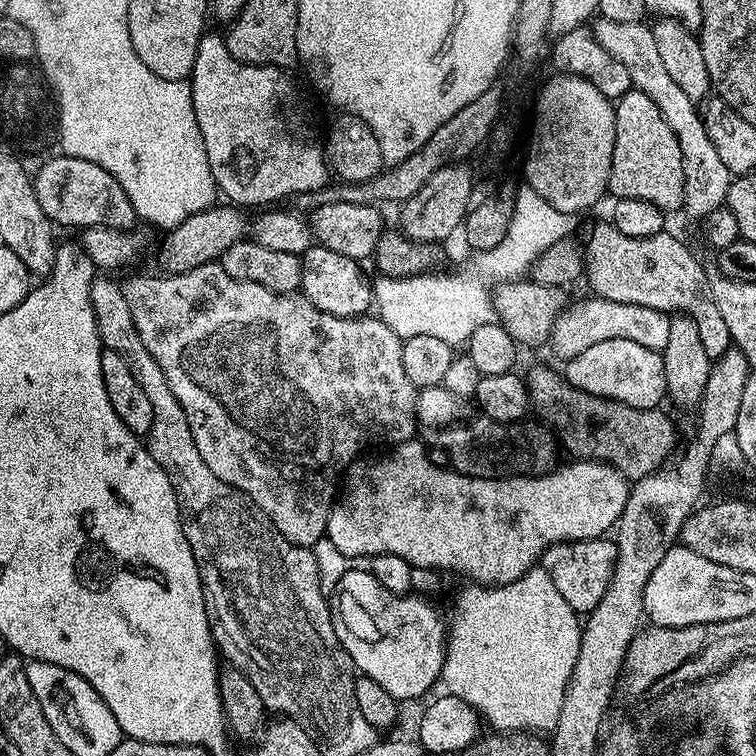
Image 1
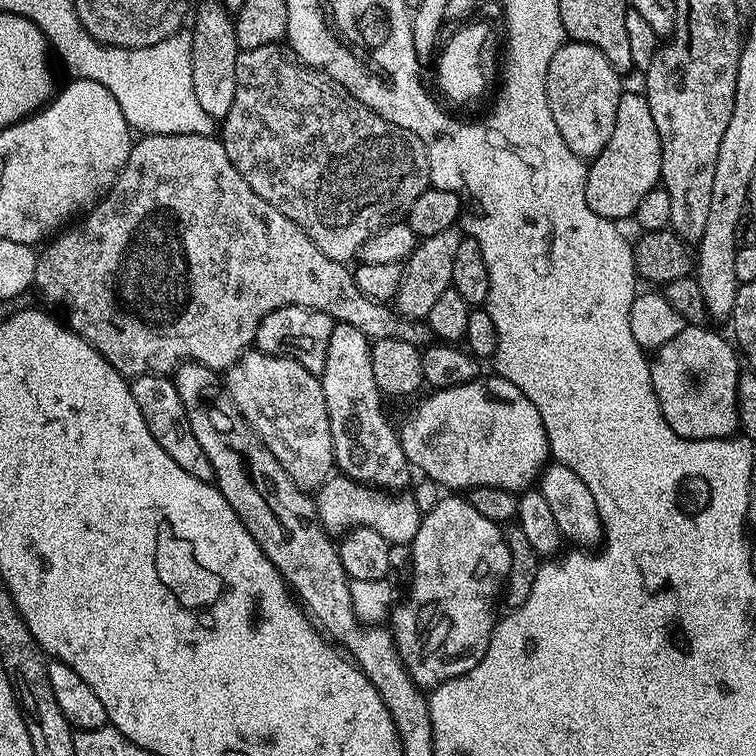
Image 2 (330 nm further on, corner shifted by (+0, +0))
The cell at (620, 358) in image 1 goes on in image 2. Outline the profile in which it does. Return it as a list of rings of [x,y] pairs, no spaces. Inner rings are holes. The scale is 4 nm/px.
[[[686,326],[663,344],[658,349],[660,357],[651,361],[652,388],[660,400],[662,414],[682,438],[718,440],[737,431],[736,387],[742,364],[737,349],[725,340],[708,326]]]

